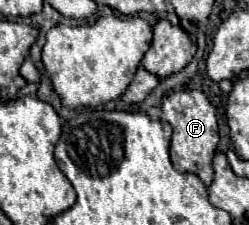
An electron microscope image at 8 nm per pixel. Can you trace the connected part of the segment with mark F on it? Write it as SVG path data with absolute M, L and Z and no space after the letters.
M199 90L171 92L167 98L163 98L161 120L169 122L173 128L169 152L171 152L171 162L175 166L175 170L197 174L201 178L201 182L205 186L209 186L213 182L211 160L213 160L213 154L217 150L217 142L220 140L217 114L215 114L213 104Z

